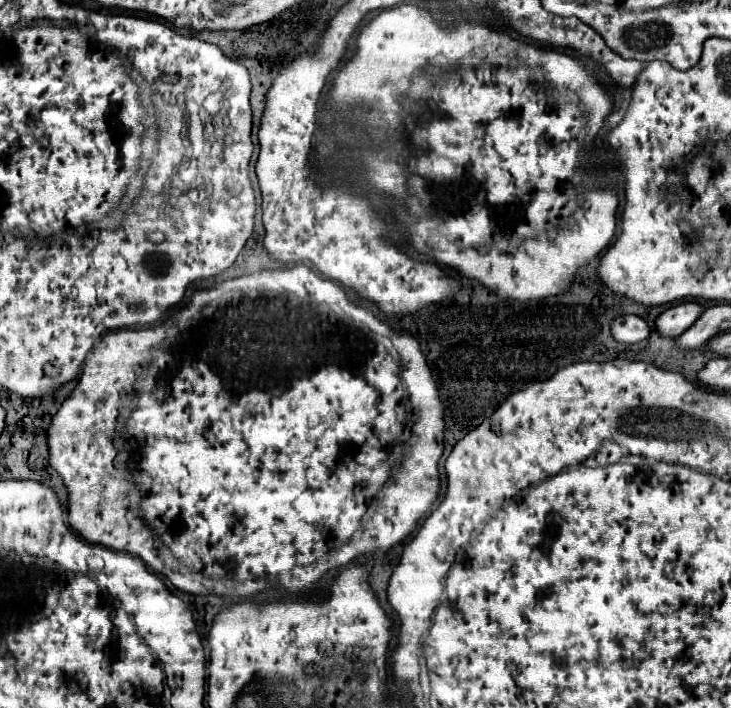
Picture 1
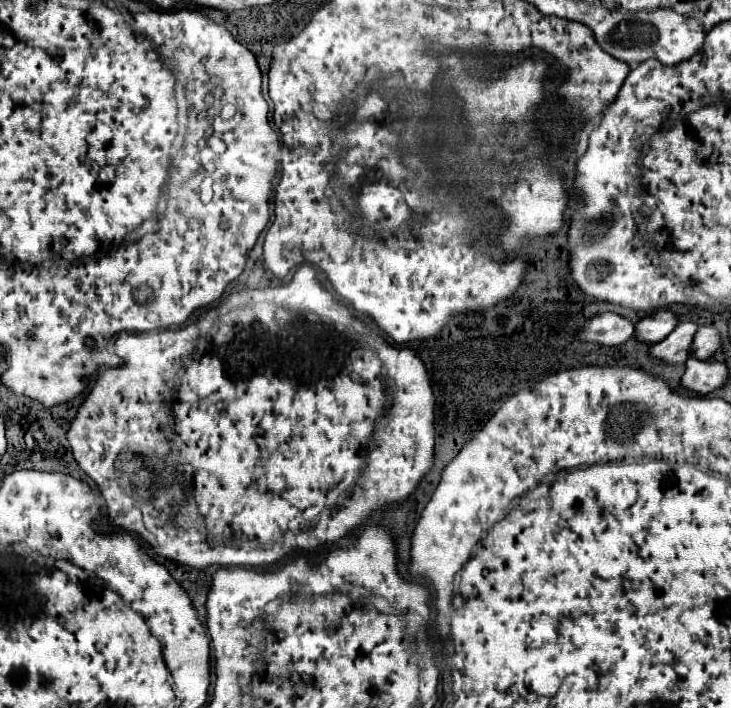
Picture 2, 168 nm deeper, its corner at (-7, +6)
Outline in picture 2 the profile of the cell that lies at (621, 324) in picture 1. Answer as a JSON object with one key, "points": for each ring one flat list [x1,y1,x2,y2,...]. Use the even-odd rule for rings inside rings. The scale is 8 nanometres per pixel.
{"points":[[600,313,592,321,588,321,580,331,578,339,582,341,596,341,602,345,620,345,632,339,634,323,626,317,620,317,616,313]]}

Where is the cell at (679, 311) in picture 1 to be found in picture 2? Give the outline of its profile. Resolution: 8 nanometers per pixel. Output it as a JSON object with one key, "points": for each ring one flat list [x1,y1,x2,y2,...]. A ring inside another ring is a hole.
{"points":[[660,309,660,311,640,319,636,323,634,335,646,343,658,343,658,341,666,339,672,333,672,329,676,329,676,325,678,325,676,313,670,309]]}

